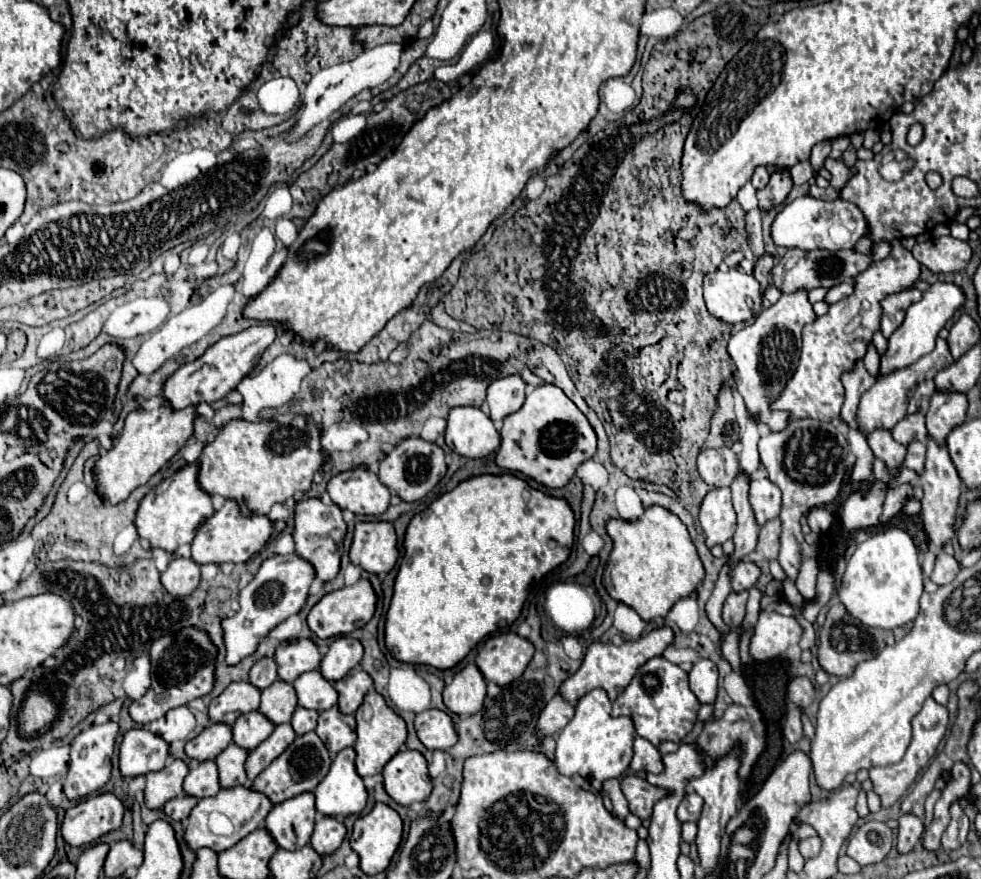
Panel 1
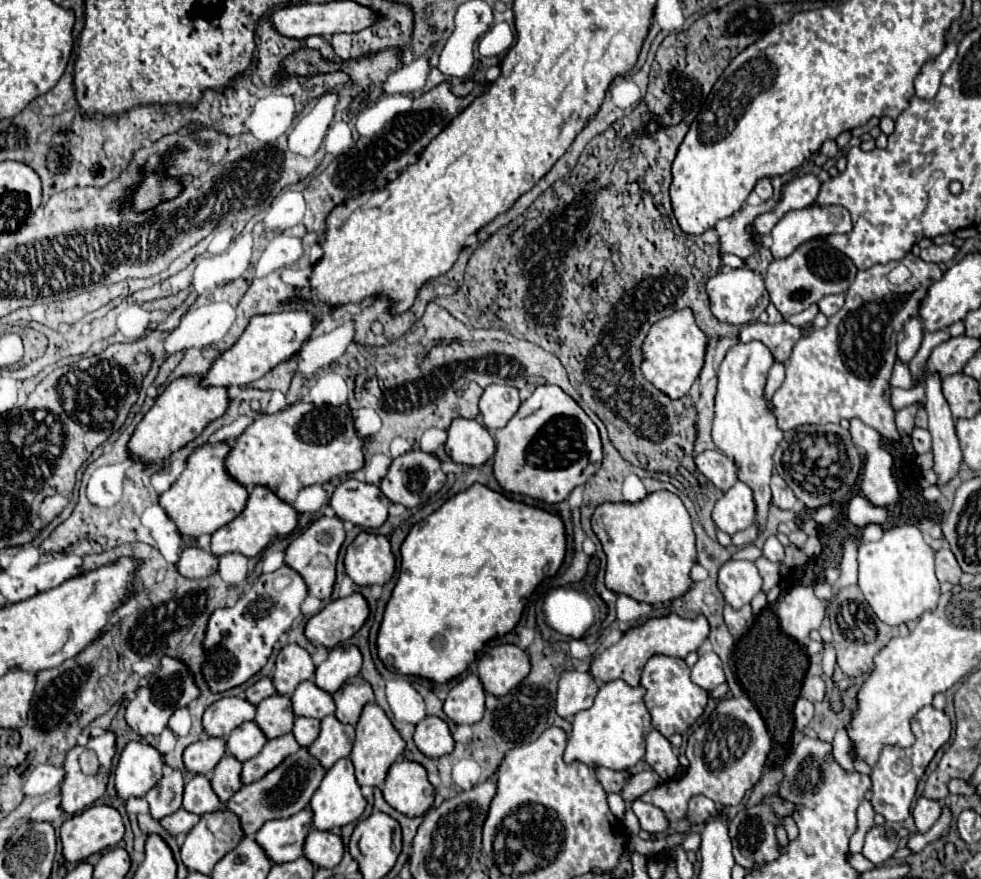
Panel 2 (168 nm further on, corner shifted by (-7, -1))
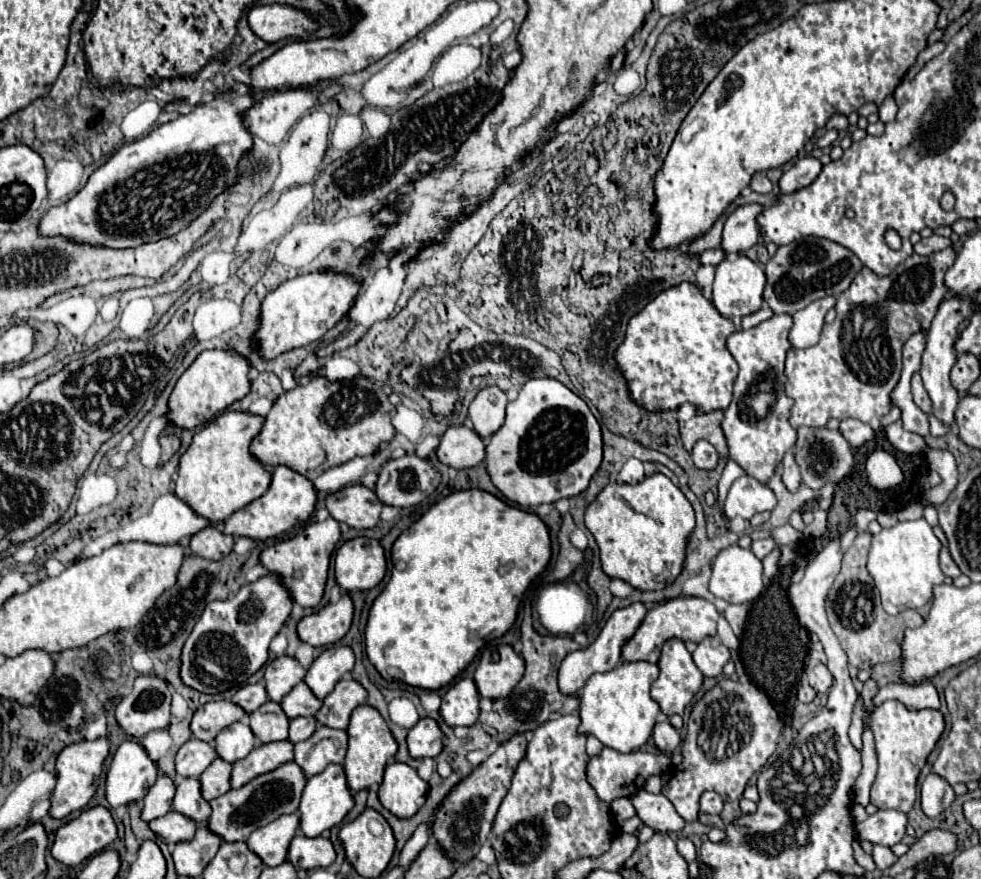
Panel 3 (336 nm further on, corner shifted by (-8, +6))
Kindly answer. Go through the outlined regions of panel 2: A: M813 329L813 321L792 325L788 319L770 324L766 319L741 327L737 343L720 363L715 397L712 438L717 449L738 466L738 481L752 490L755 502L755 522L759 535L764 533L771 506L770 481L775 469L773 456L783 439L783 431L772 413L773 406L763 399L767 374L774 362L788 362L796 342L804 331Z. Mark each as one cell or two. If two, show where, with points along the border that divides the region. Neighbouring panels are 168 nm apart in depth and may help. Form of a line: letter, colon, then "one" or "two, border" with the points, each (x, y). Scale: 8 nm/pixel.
A: two, border (738, 340), (743, 342), (760, 341), (767, 348), (774, 361)

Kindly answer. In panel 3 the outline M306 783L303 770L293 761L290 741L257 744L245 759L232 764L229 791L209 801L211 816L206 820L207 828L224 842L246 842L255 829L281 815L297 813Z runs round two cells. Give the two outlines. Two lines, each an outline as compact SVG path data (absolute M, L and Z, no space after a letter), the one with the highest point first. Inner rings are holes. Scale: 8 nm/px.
M288 740L257 744L245 757L232 764L230 788L238 789L249 781L293 760L293 744Z
M292 760L274 769L259 775L238 789L230 788L227 793L209 801L211 816L206 820L209 832L221 836L224 842L246 842L249 835L278 819L281 815L297 813L301 794L307 781L303 770Z

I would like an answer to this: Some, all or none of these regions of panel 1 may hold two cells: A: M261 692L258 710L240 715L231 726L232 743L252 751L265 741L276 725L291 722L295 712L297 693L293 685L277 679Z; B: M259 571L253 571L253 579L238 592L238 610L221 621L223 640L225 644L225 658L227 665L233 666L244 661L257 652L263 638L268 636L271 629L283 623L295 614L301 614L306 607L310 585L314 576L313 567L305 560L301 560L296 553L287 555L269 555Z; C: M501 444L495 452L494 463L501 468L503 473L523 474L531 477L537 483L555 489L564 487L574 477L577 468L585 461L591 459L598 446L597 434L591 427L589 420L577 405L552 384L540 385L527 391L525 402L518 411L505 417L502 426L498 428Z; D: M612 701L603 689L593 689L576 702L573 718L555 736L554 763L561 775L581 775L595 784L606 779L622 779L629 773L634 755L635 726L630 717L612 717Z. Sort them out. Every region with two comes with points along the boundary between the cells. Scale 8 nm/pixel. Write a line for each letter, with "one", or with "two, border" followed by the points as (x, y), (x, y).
A: two, border (257, 712), (260, 712), (275, 726)
B: one
C: one
D: one

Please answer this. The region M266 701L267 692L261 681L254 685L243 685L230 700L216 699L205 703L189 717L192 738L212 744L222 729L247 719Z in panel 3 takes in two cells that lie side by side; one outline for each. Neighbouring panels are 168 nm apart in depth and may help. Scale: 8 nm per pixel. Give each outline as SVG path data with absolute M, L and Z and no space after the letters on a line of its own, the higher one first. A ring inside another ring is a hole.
M264 682L254 683L254 685L243 685L243 687L236 690L230 701L232 701L234 705L237 705L237 707L241 707L248 718L254 711L257 711L261 705L264 705L264 703L268 701Z
M213 700L191 713L189 720L192 738L212 744L222 729L244 719L247 719L245 711L232 701Z

